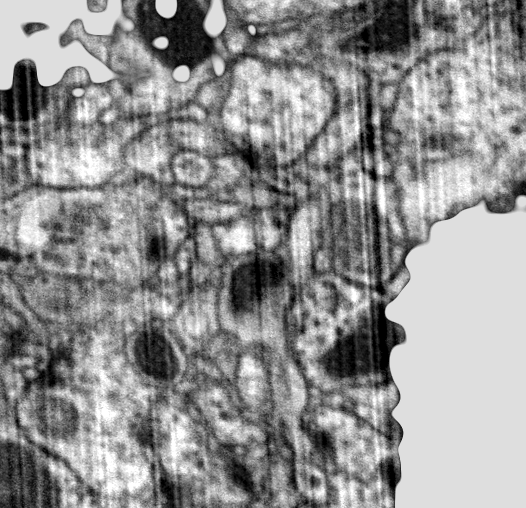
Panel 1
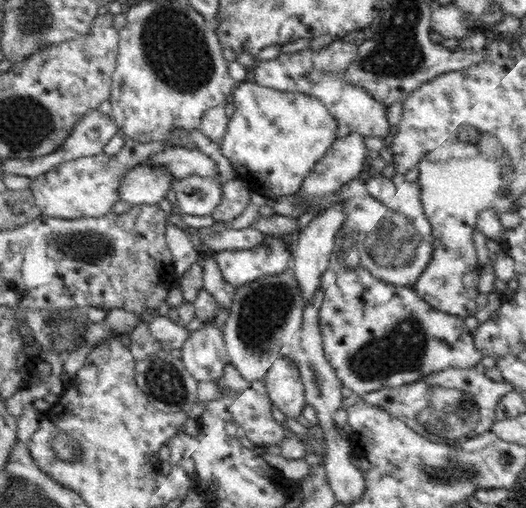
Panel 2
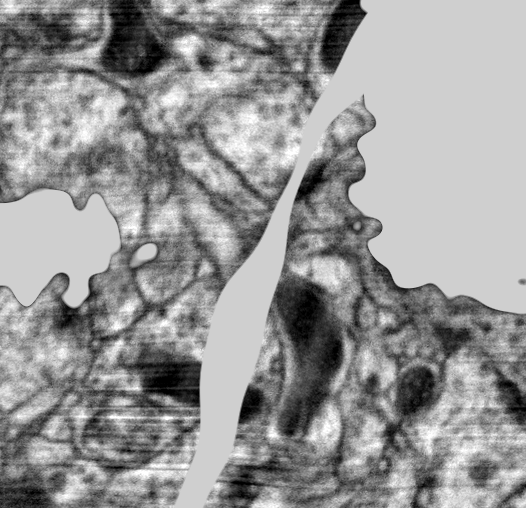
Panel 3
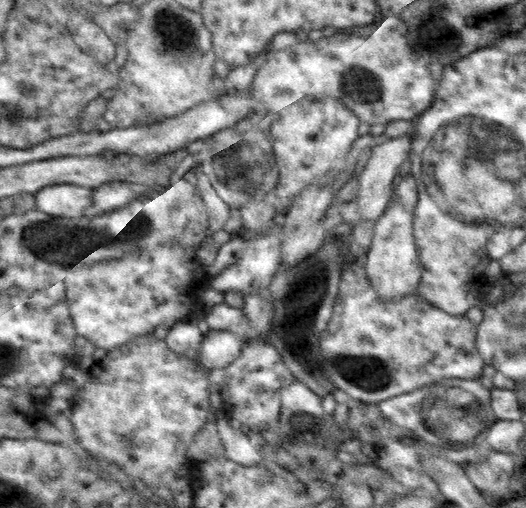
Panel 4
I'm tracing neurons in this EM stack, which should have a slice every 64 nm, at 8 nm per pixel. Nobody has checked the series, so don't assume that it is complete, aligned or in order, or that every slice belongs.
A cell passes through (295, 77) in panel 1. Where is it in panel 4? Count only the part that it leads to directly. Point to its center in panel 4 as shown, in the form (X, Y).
(312, 137)

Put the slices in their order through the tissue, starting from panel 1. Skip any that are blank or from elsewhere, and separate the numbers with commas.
1, 2, 3, 4

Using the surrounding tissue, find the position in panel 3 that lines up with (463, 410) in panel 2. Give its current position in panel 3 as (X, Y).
(103, 431)

